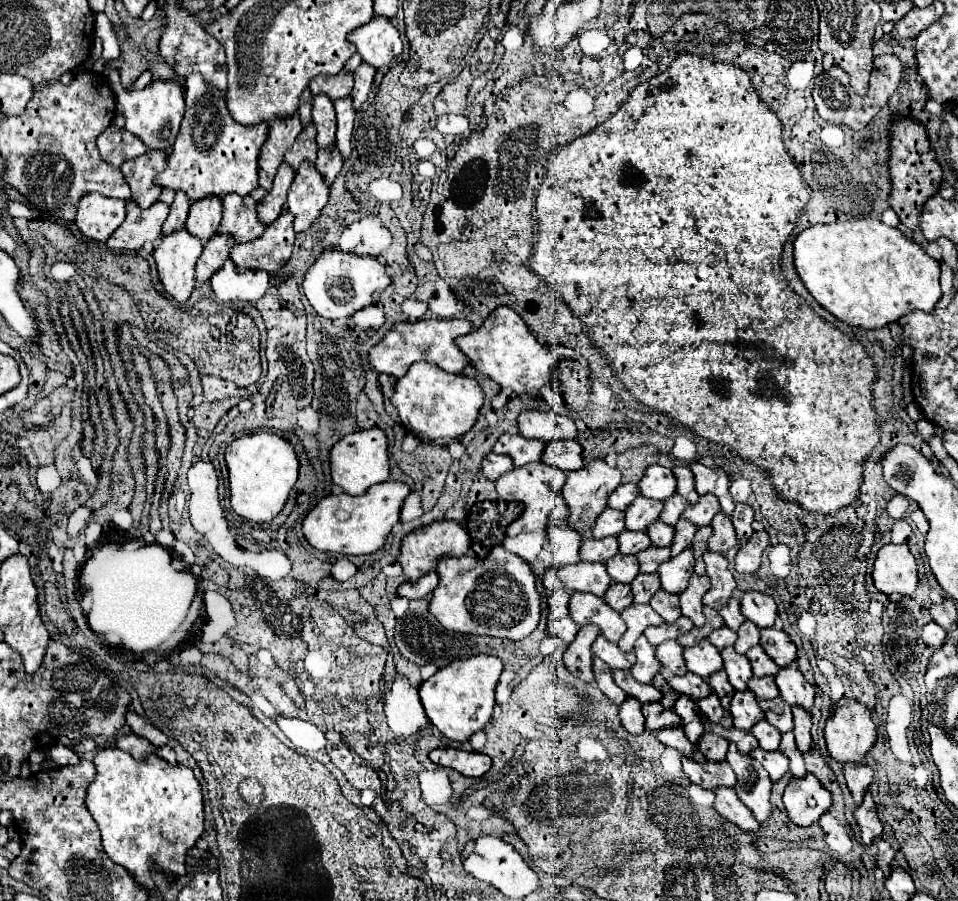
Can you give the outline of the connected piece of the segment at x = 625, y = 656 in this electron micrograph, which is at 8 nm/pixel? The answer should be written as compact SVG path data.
M603 636L593 642L593 654L601 658L611 670L631 670L635 664L633 652L621 652L617 644L609 644L609 640L605 640Z

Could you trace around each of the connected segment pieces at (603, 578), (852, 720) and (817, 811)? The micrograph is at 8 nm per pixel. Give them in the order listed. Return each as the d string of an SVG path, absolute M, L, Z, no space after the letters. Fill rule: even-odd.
M579 562L573 566L555 568L555 572L565 588L573 592L591 592L595 596L603 596L611 586L611 576L601 562Z
M841 698L833 704L825 724L825 742L837 762L859 762L875 744L877 730L865 704Z
M807 774L805 778L791 778L783 802L797 826L811 826L831 808L831 792L813 774Z

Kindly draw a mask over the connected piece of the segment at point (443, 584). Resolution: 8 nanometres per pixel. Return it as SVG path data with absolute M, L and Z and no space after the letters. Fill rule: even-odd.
M503 546L493 548L485 560L475 556L447 556L437 566L437 574L439 586L433 592L429 610L443 628L507 640L523 640L537 628L541 598L535 590L531 566Z

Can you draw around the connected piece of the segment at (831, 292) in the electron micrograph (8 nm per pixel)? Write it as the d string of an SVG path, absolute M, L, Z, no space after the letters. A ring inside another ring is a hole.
M851 220L851 222L831 222L831 224L817 224L803 230L795 242L795 268L803 278L805 288L809 294L827 308L835 318L847 322L849 326L861 328L883 328L899 320L903 314L911 310L931 312L939 298L939 272L941 262L929 258L921 244L909 240L901 230L883 224L881 220Z

